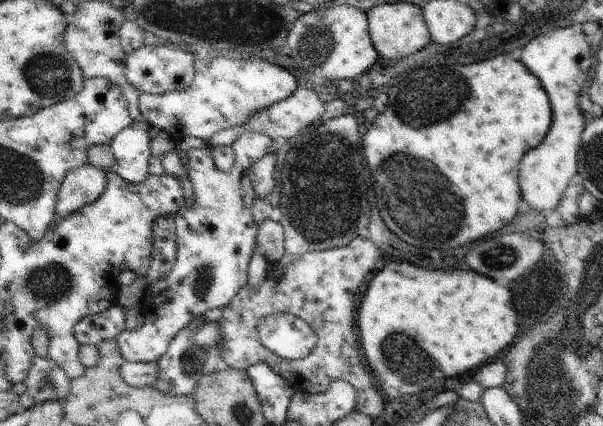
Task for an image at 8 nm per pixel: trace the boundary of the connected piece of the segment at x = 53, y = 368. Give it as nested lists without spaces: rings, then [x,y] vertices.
[[[33,356],[28,376],[19,389],[19,404],[32,408],[48,402],[64,402],[71,378],[50,357]]]

